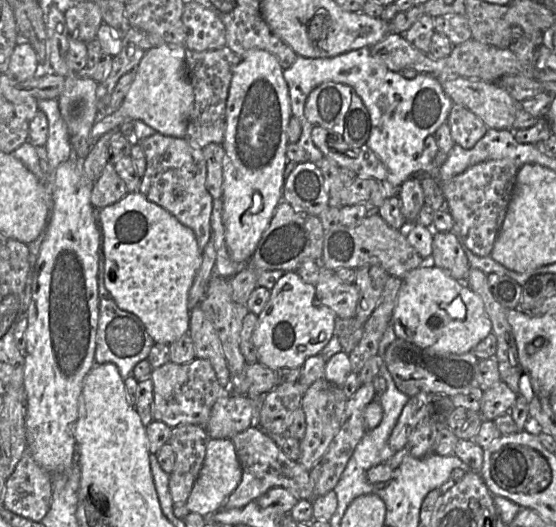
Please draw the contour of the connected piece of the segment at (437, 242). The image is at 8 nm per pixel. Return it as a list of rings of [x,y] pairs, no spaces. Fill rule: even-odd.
[[[434,232],[432,243],[433,266],[442,269],[456,280],[465,281],[471,266],[467,255],[455,234]]]

